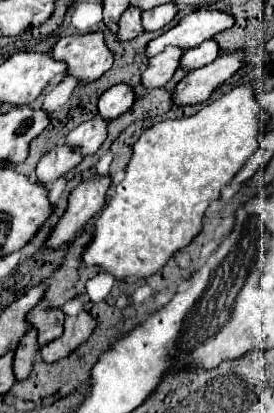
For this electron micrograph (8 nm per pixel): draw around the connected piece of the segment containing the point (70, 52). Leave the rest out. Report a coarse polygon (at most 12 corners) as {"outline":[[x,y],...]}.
{"outline":[[101,31],[61,37],[53,59],[95,81],[113,65]]}

